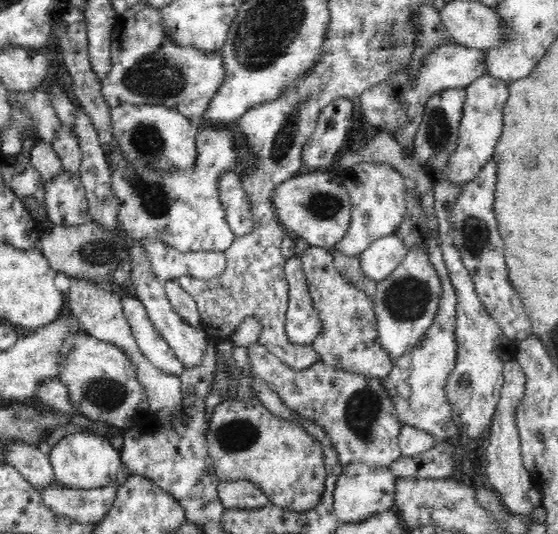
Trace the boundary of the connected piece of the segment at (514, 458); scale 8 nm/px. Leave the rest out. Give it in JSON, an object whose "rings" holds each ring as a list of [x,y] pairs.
{"rings":[[[518,357],[508,360],[503,370],[503,389],[491,426],[489,446],[484,457],[489,484],[500,490],[512,514],[523,517],[534,510],[534,506],[527,497],[532,485],[528,469],[522,460],[522,439],[520,425],[518,425],[518,410],[526,398],[526,382],[528,379],[526,379],[526,370],[522,361],[518,360]]]}

